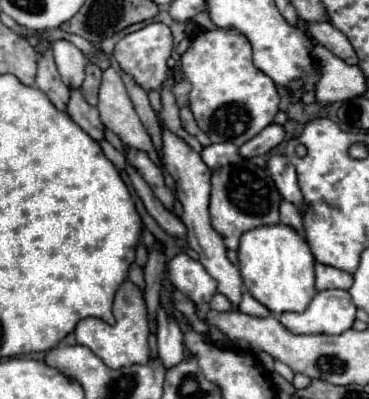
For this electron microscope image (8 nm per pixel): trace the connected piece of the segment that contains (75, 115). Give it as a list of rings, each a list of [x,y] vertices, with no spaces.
[[[70,89],[70,99],[68,99],[66,111],[68,111],[70,119],[74,123],[78,123],[92,139],[100,141],[104,137],[104,125],[100,121],[98,109],[92,107],[92,105],[88,105],[78,89]]]

